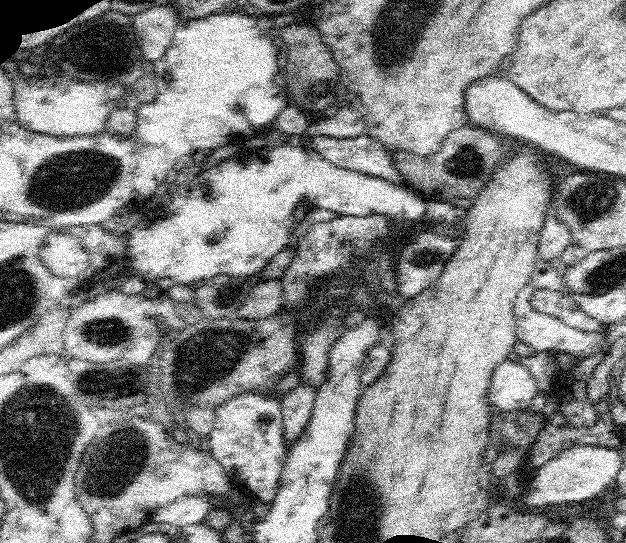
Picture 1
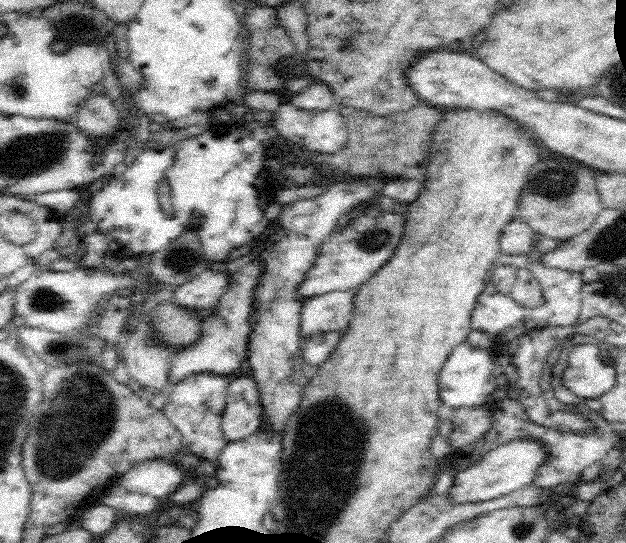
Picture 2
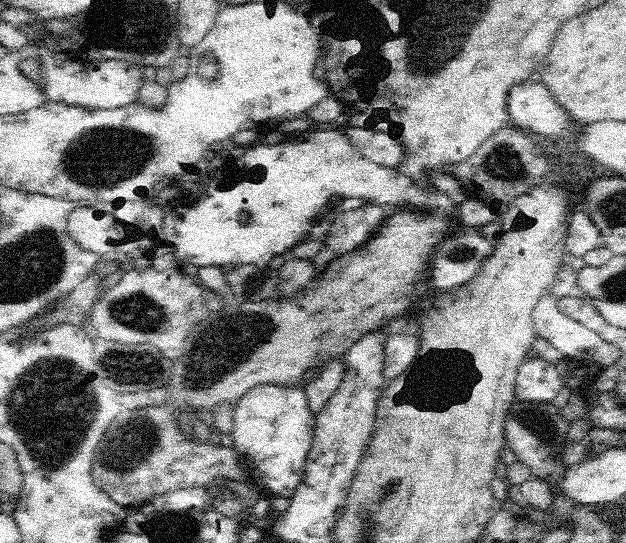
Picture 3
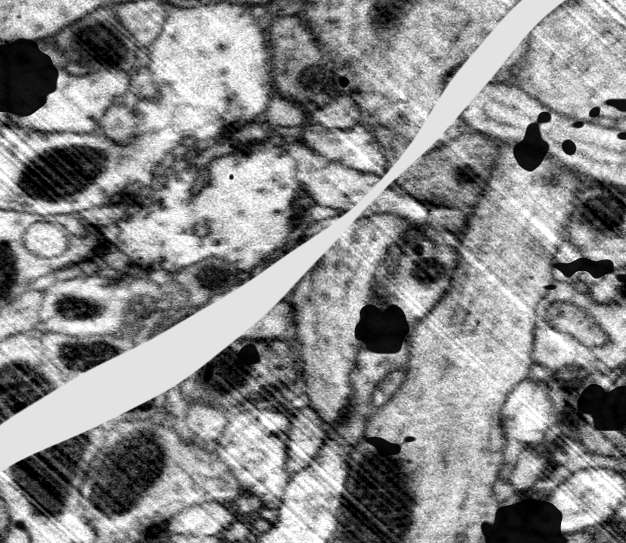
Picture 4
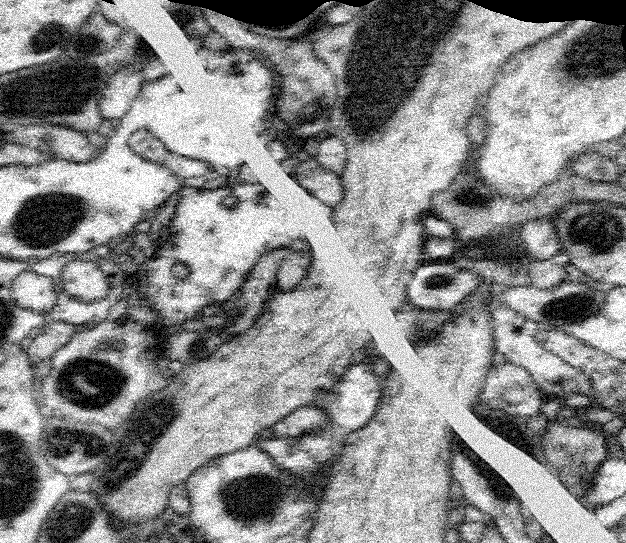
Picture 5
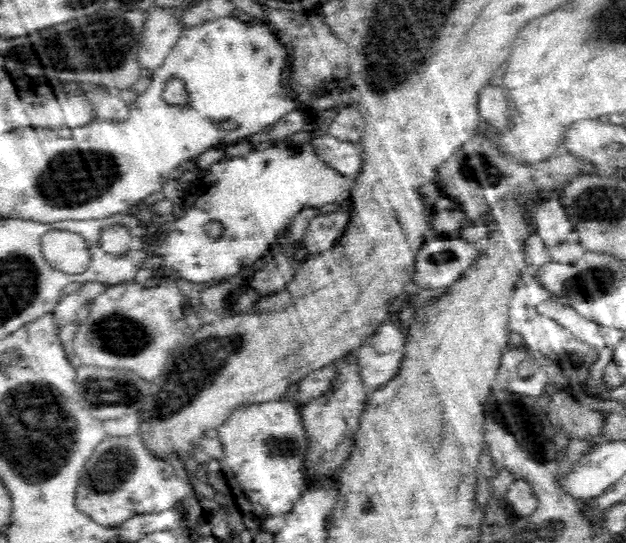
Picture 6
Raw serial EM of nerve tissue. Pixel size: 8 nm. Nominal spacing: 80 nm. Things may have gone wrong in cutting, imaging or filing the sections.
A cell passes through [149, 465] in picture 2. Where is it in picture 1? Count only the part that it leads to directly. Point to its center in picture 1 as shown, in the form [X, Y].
[192, 510]

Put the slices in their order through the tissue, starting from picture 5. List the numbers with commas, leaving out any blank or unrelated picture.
5, 6, 3, 1, 4, 2

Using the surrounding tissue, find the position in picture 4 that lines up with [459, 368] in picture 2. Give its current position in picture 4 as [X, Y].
[518, 405]

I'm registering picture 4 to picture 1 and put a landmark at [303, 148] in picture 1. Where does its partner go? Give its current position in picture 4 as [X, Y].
[298, 142]

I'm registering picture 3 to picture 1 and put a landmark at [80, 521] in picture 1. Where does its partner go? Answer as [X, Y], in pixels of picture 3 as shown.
[93, 498]

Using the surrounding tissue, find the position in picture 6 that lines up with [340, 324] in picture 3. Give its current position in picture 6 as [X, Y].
[317, 334]

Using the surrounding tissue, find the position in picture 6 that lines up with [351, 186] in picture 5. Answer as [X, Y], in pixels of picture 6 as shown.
[366, 159]

